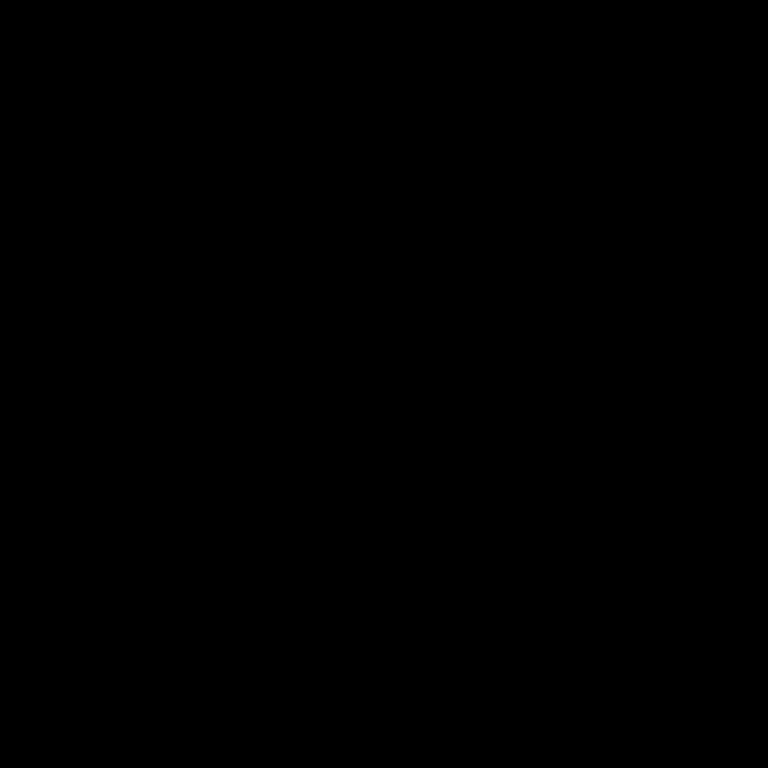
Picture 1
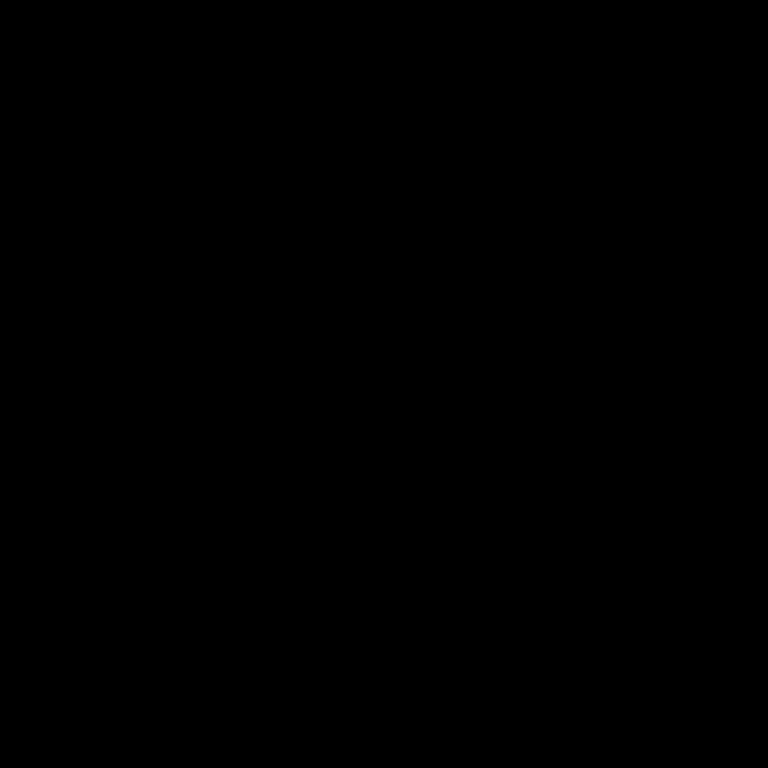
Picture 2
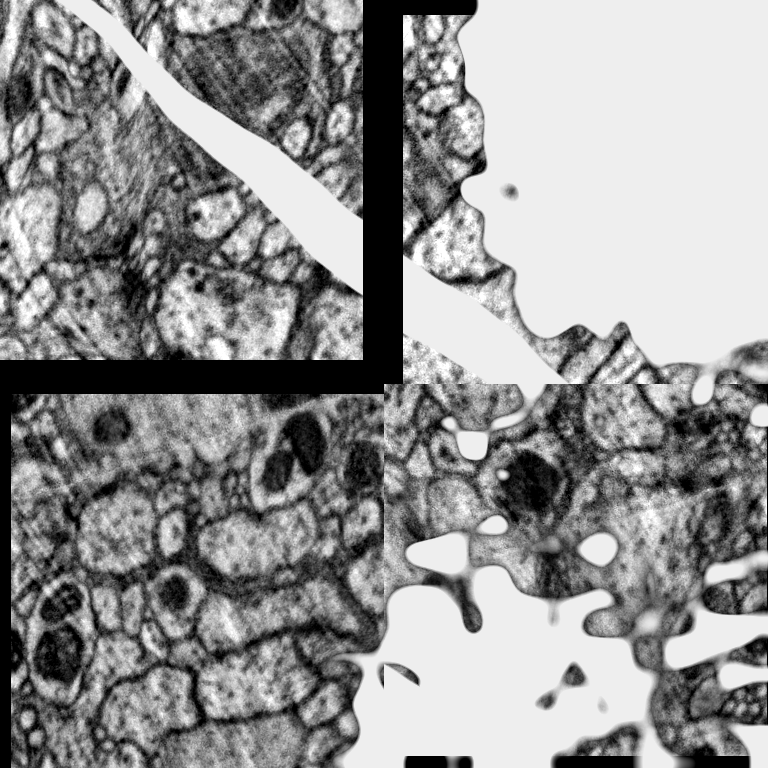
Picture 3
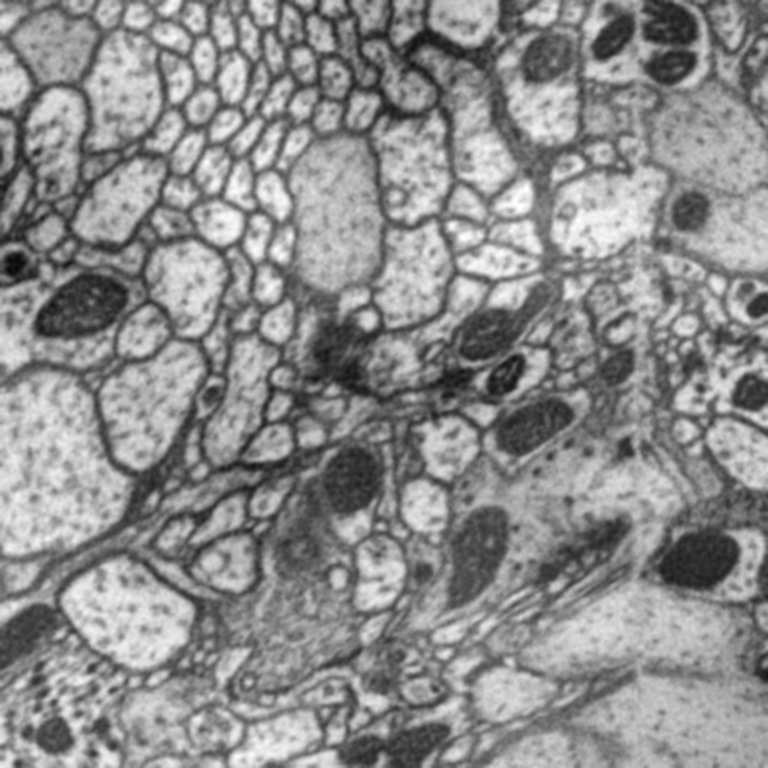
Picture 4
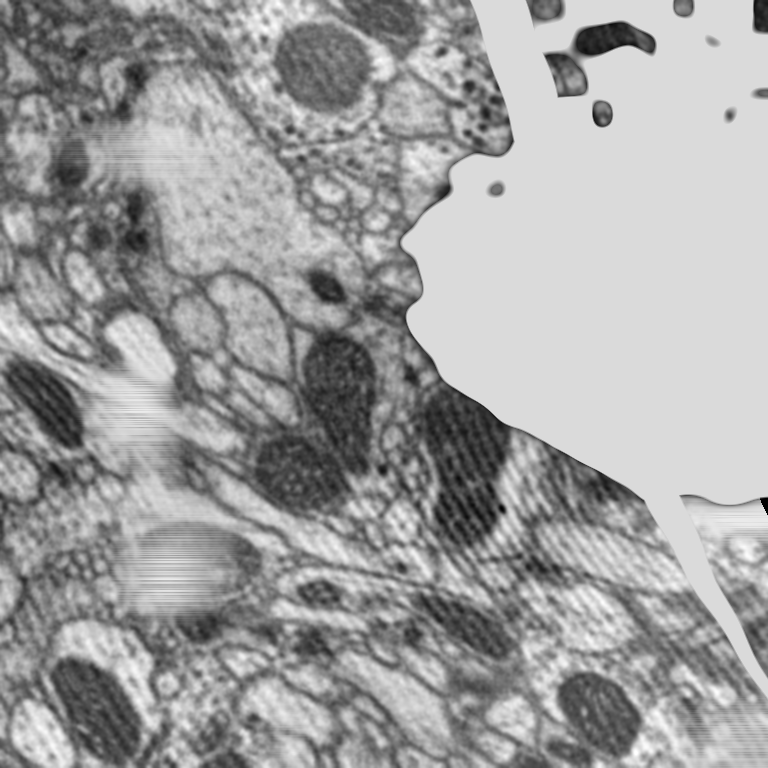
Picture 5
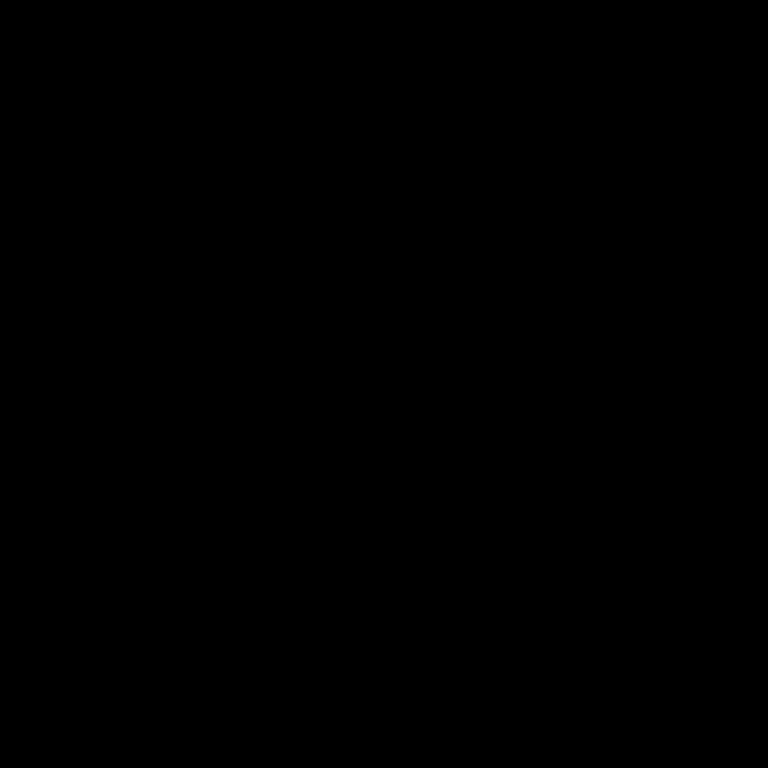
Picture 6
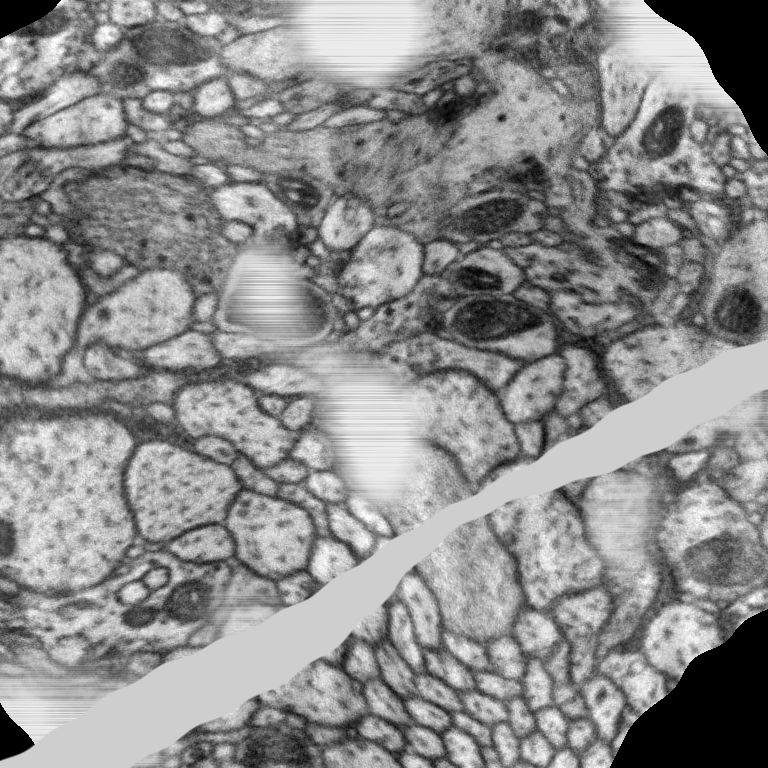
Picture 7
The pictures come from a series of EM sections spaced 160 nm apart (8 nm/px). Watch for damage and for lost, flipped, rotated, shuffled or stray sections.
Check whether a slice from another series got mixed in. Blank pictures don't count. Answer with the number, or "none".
5

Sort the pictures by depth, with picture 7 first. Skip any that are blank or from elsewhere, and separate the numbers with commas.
7, 4, 3

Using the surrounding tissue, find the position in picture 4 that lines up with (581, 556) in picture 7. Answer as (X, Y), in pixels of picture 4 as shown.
(440, 148)

